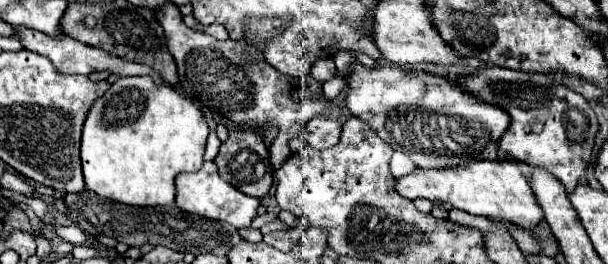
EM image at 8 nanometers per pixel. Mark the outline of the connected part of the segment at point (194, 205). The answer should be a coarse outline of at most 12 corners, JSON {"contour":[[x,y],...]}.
{"contour":[[215,163],[179,173],[181,211],[249,227],[261,201],[237,191]]}

